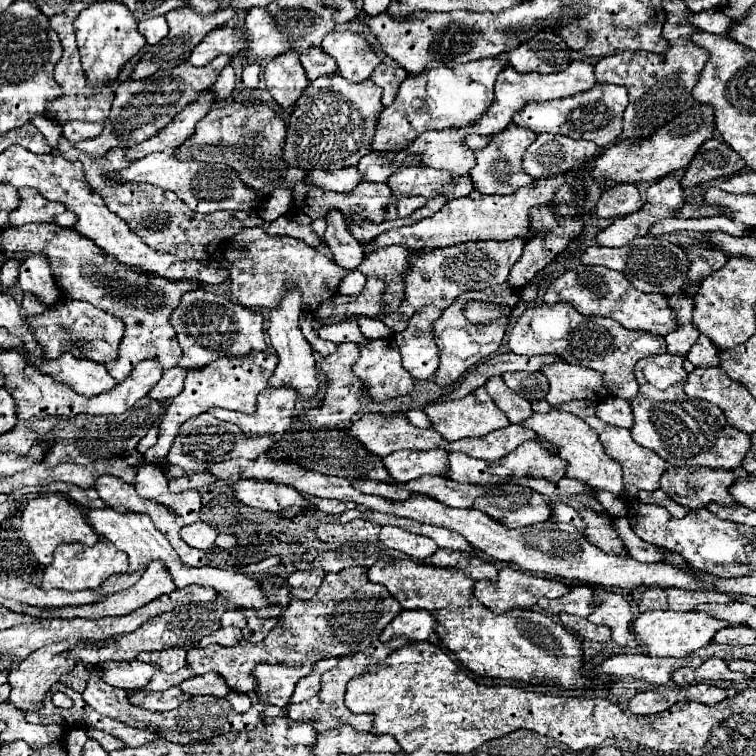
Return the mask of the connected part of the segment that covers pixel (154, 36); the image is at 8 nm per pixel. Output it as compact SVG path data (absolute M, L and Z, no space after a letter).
M156 17L156 19L148 19L148 21L140 21L138 31L144 35L146 43L154 45L168 35L168 25L166 25L164 17Z

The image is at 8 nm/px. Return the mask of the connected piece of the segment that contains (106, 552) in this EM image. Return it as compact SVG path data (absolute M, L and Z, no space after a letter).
M100 541L94 547L80 547L76 543L72 545L60 545L56 549L54 561L46 567L42 577L42 589L64 589L64 591L82 591L82 589L96 589L104 579L108 579L114 573L126 573L128 571L128 555L124 551L118 551L114 543Z

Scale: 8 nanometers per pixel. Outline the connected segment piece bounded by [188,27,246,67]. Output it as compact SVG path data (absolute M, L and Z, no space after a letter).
M220 27L208 33L192 51L190 63L194 67L208 65L218 55L238 55L246 47L246 37L238 27Z

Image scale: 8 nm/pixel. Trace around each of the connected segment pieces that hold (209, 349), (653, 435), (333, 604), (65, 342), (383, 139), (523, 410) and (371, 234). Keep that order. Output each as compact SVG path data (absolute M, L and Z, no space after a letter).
M196 289L186 293L180 299L180 305L170 317L172 327L178 333L178 343L184 351L180 359L182 367L204 367L214 363L218 357L242 357L250 351L266 351L266 335L264 335L264 315L242 307L228 295L216 295L204 289Z
M662 353L644 357L634 365L634 377L640 389L636 399L630 401L634 415L630 431L638 445L652 449L672 467L706 465L712 469L738 469L742 465L742 459L750 449L750 435L732 429L720 407L684 395L686 371L680 355Z
M350 567L340 573L328 573L316 599L312 603L292 601L288 615L284 615L280 627L274 627L268 637L260 643L238 641L234 647L206 645L192 647L186 655L186 665L194 675L218 673L232 691L252 693L252 667L260 663L282 663L282 665L312 665L328 657L344 657L352 651L368 647L372 639L378 639L380 631L402 611L400 603L388 593L384 585L368 581L368 569Z
M64 297L44 313L26 317L26 323L34 331L34 337L44 349L46 359L58 359L60 353L72 353L78 359L110 363L118 357L118 345L124 335L124 323L118 317L108 315L86 301L70 301Z
M480 59L476 63L436 63L424 69L418 77L406 77L390 107L386 107L378 121L374 135L374 151L396 151L408 147L420 133L430 129L464 127L488 109L494 99L494 83L500 71L508 67L502 59Z
M494 375L488 379L486 389L490 393L490 397L498 403L498 407L508 415L508 419L512 423L522 423L524 419L528 419L528 415L532 413L530 401L520 397L516 391L512 391L504 379L500 375Z
M364 223L364 227L352 227L352 235L358 239L358 243L368 243L372 241L376 235L380 235L384 231L384 223L376 225L376 223Z

